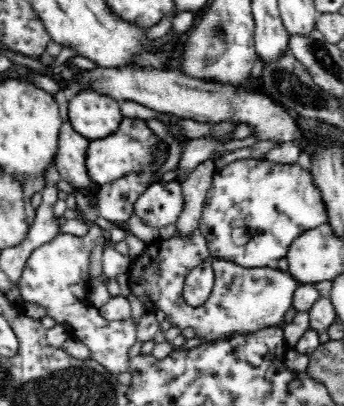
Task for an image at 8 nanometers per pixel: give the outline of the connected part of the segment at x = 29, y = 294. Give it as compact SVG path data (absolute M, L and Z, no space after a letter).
M98 222L90 224L88 238L58 234L49 243L39 245L29 253L23 263L21 275L16 281L23 303L35 304L45 309L45 315L55 324L67 327L74 339L85 342L91 359L102 363L108 370L127 371L127 351L135 342L136 324L127 321L111 321L101 315L100 309L89 302L87 265L90 249L102 239Z

